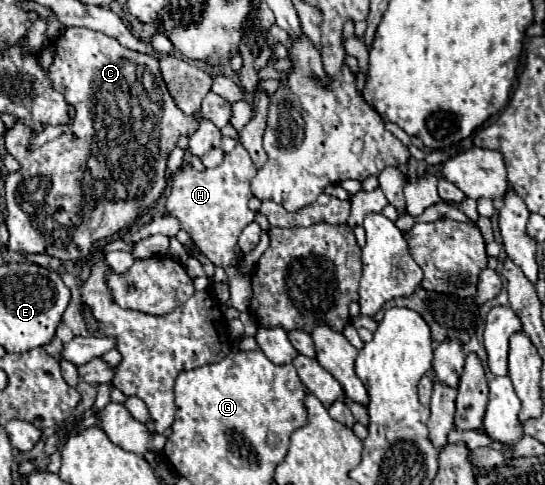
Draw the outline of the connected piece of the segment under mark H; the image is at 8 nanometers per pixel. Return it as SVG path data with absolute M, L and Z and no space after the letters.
M240 143L232 153L224 155L224 161L214 169L196 171L186 163L172 175L166 213L180 221L180 229L186 231L196 247L218 267L236 263L236 241L242 229L254 221L254 211L248 207L248 201L252 199L250 181L254 175L256 167Z

